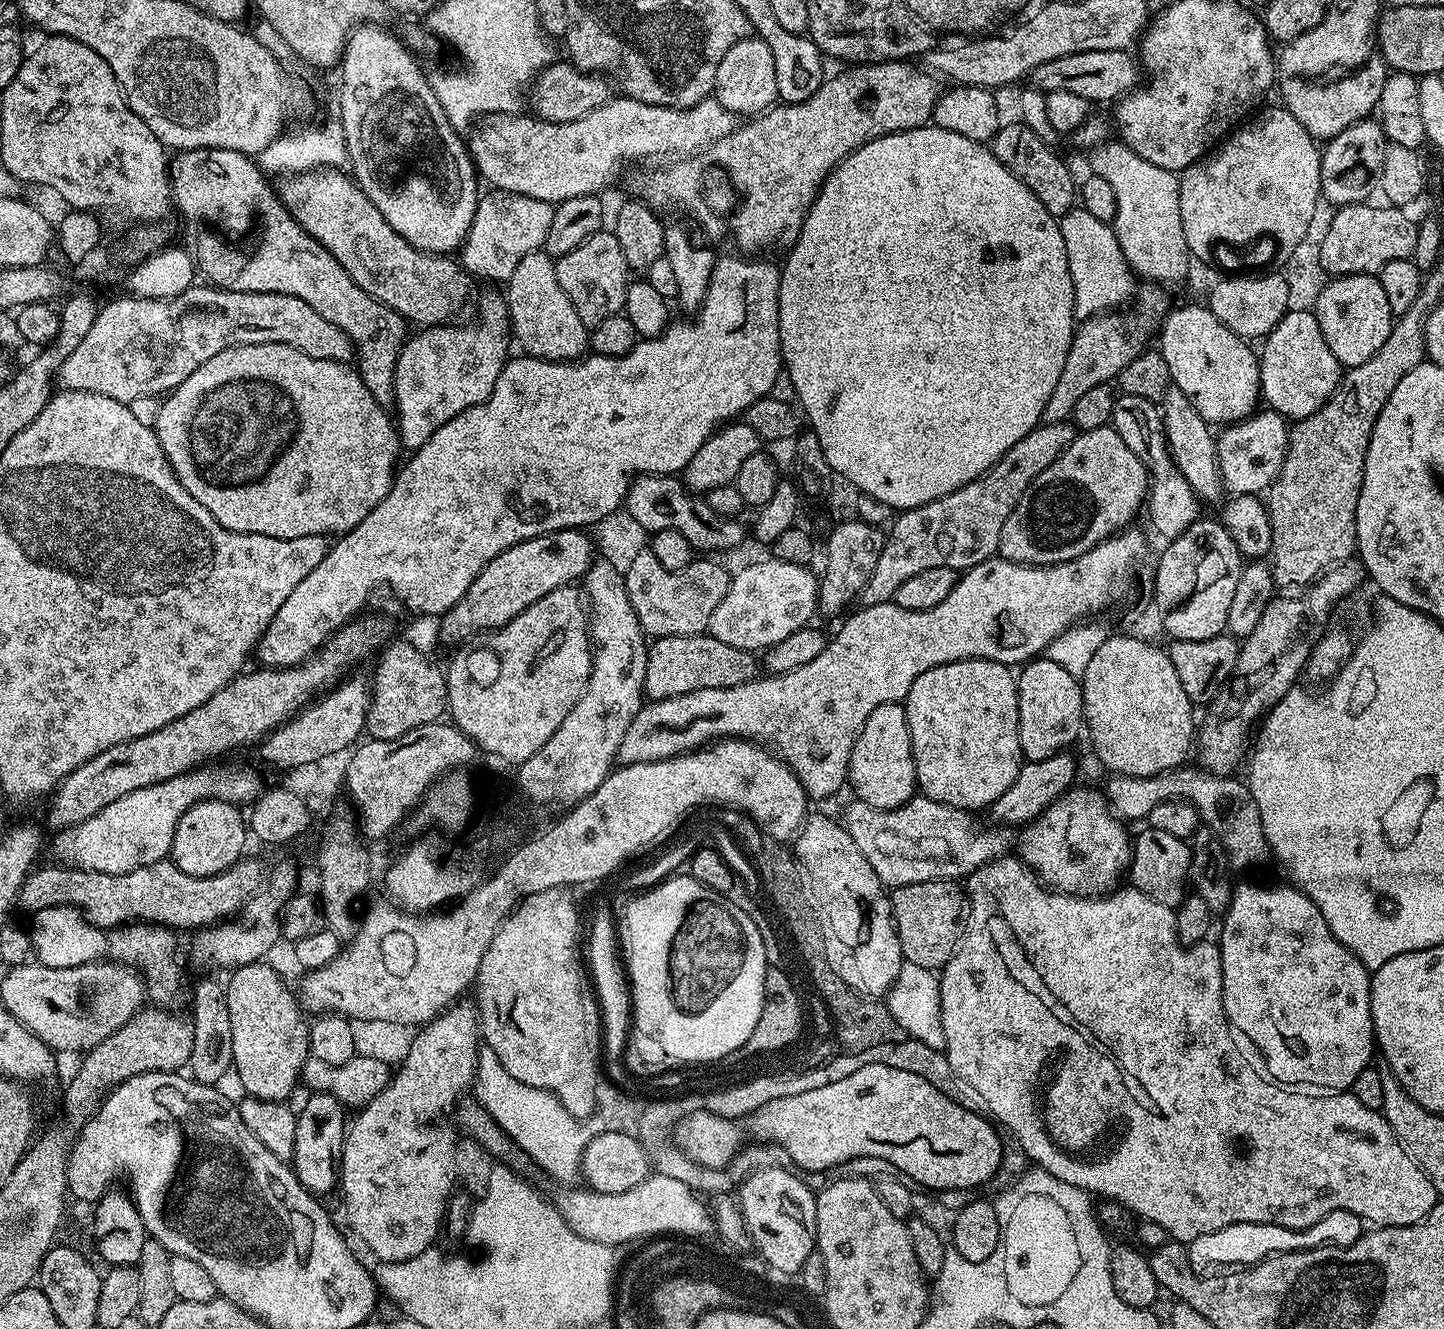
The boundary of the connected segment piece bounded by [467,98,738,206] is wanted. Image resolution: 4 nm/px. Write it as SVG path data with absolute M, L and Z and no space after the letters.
M613 98L608 103L598 106L598 110L591 112L589 116L583 116L581 120L574 122L562 122L555 124L554 122L546 122L537 118L535 115L517 114L515 112L494 112L491 116L485 116L471 129L470 135L472 140L467 141L468 151L471 155L473 164L481 181L484 180L493 189L501 192L513 192L514 194L526 194L526 198L538 198L542 202L553 206L561 204L566 198L578 198L579 196L594 196L603 193L603 188L608 188L620 176L624 164L632 164L635 160L648 160L651 156L672 156L668 158L687 158L696 155L697 152L703 152L705 148L714 143L718 138L726 138L726 134L730 134L738 126L738 117L735 112L726 110L726 106L722 106L722 102L718 102L715 98L709 98L698 102L689 108L667 108L666 106L650 106L646 102L638 102L627 98Z

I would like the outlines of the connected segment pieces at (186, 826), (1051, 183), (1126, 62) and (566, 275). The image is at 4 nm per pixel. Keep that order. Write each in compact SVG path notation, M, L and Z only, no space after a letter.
M203 800L192 805L177 822L170 859L178 866L178 870L186 870L186 874L195 876L213 876L222 874L227 868L233 868L245 855L244 843L250 840L250 832L246 827L246 816L235 804L227 804L221 800Z
M1021 122L1005 123L1000 133L990 141L990 147L998 162L1002 162L1002 166L1006 166L1006 170L1010 170L1014 178L1018 178L1035 194L1038 202L1046 206L1051 216L1057 218L1065 216L1077 203L1078 184L1075 179L1072 181L1071 170L1064 165L1063 158L1055 152L1057 149L1038 138L1034 130L1030 130L1030 126Z
M1090 50L1082 54L1066 54L1062 58L1042 62L1042 66L1031 72L1030 80L1033 80L1031 83L1045 94L1054 90L1070 90L1070 94L1078 94L1096 105L1104 104L1107 100L1116 102L1127 96L1137 87L1136 79L1139 76L1142 76L1142 72L1131 51Z
M615 231L595 232L593 236L586 238L586 242L582 242L582 246L574 246L570 254L555 257L555 261L558 286L566 290L566 298L574 302L574 310L578 310L578 318L582 318L586 327L591 330L605 318L623 313L626 290L630 283L630 269Z

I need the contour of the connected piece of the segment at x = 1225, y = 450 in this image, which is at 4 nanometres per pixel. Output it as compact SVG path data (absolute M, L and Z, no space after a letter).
M1271 410L1257 411L1247 420L1227 425L1221 431L1224 433L1216 436L1218 466L1225 489L1237 496L1255 496L1271 488L1286 458L1289 431L1289 421Z

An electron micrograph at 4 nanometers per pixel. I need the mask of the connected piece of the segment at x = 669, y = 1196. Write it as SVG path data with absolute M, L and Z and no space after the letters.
M649 1174L638 1186L634 1186L625 1192L618 1194L602 1194L584 1188L568 1188L560 1197L555 1197L554 1203L557 1210L562 1214L566 1226L574 1230L582 1238L590 1238L594 1242L602 1242L613 1246L621 1246L627 1240L643 1241L645 1238L655 1237L685 1237L703 1238L712 1236L714 1225L712 1214L707 1203L699 1200L697 1193L686 1182L659 1174Z

